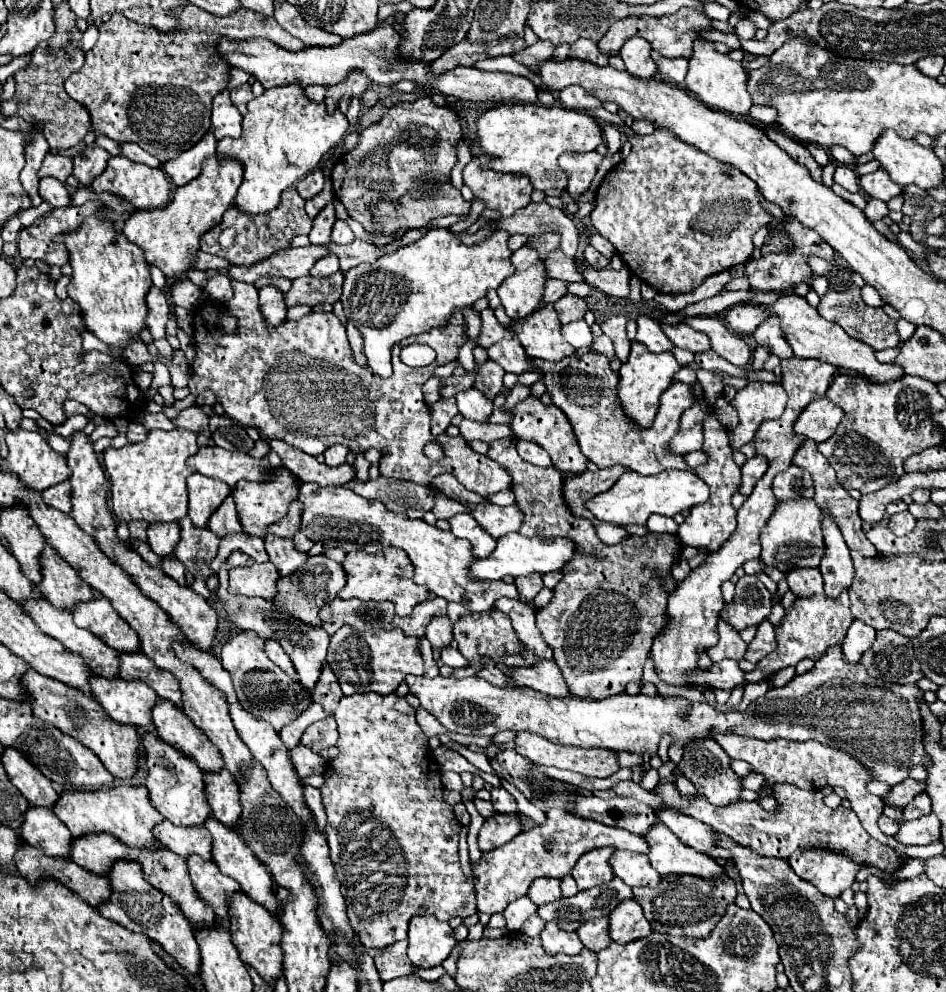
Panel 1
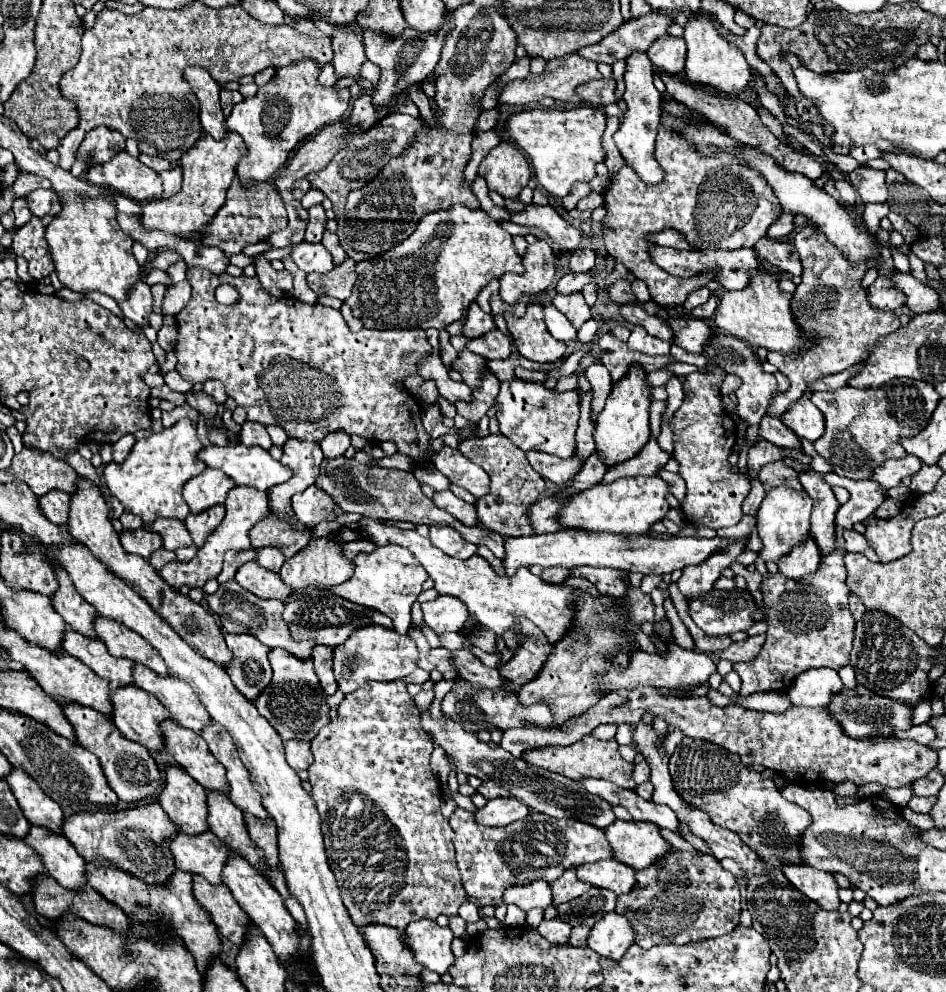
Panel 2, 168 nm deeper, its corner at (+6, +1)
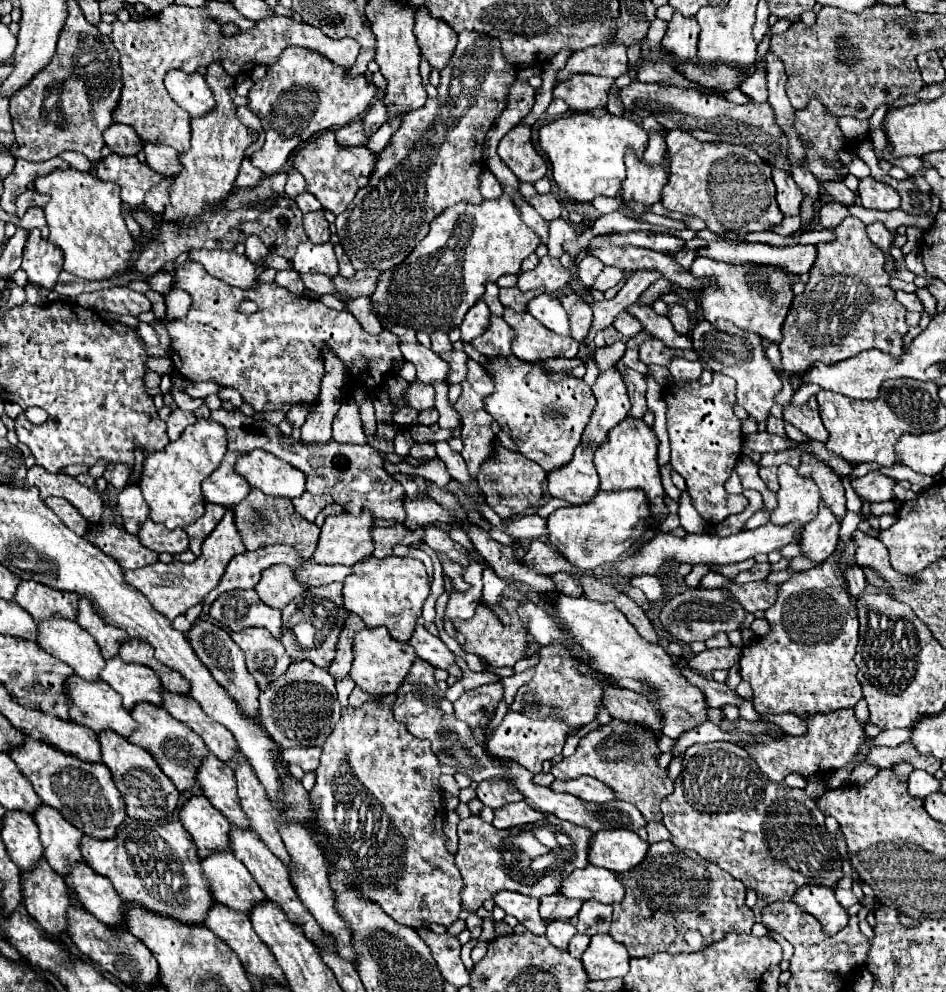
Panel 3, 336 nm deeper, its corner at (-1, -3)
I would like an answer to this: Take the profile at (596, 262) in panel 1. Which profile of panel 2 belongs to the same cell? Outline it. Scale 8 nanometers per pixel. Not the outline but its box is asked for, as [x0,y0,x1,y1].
[570,248,596,272]

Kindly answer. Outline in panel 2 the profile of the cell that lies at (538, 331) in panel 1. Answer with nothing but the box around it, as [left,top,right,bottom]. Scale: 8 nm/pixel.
[504,302,566,362]

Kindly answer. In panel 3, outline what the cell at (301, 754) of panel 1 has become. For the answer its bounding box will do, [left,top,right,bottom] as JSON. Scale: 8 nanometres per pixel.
[281,747,322,773]

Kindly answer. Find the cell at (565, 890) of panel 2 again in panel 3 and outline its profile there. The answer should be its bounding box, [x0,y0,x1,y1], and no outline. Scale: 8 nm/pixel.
[539,894,581,920]

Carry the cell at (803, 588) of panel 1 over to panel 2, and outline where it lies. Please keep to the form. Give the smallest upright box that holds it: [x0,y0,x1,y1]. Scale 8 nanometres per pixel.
[778,538,820,580]

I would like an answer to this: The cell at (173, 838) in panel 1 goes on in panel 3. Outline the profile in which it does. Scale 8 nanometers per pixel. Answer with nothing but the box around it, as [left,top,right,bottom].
[201,852,267,914]

